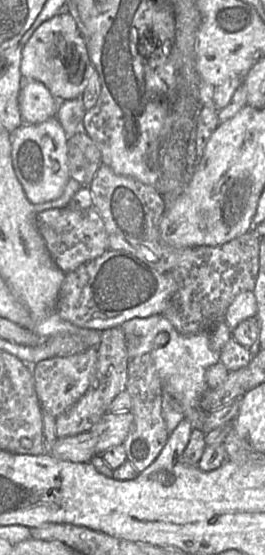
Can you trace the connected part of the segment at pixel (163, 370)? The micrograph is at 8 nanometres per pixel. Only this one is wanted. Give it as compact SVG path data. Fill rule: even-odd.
M162 316L147 335L128 340L127 354L130 359L150 354L161 379L163 390L173 398L174 402L181 405L189 420L197 421L197 410L202 410L199 404L200 398L209 388L205 379L206 370L220 361L220 353L213 351L210 347L208 332L193 335L180 334L172 323ZM162 332L169 335L169 340L164 346L155 347L155 337Z

